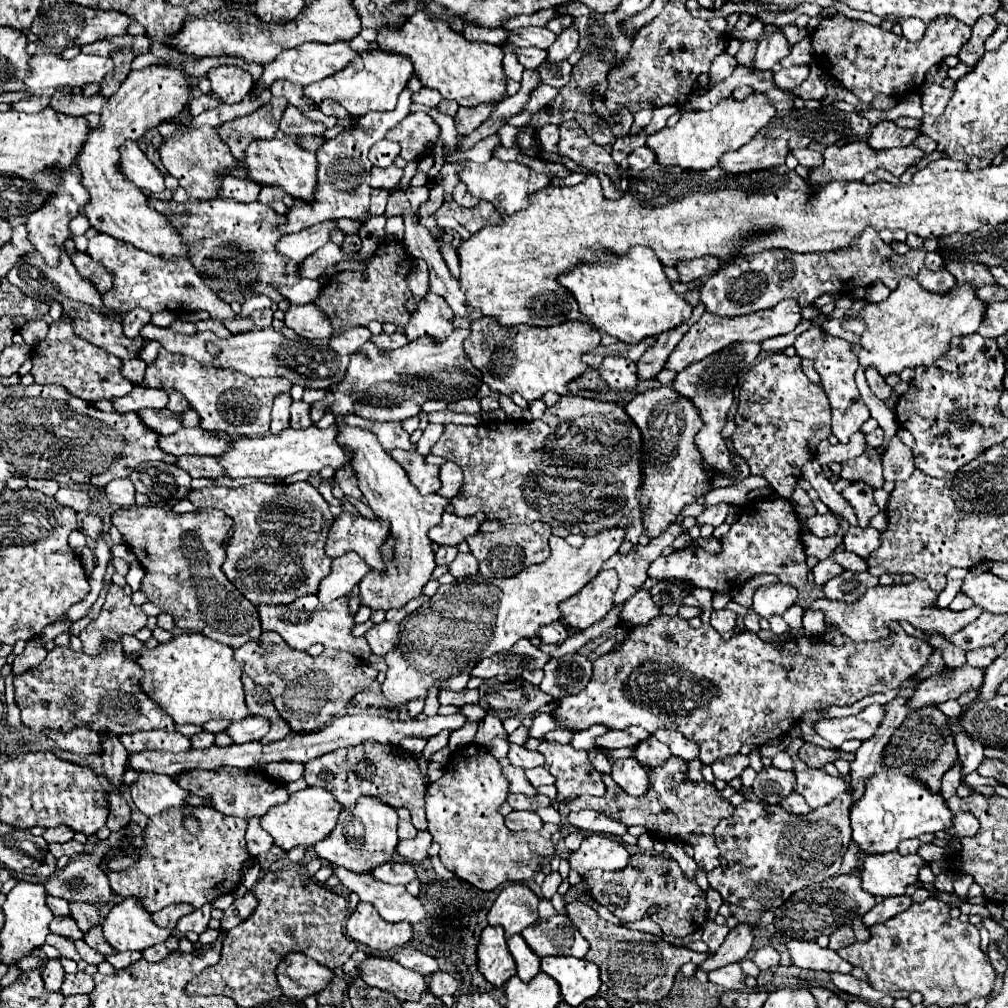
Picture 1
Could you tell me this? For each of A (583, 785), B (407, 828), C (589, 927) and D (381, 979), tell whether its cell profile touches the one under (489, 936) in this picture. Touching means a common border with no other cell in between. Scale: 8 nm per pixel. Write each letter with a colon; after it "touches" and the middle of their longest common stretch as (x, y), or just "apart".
A: apart
B: apart
C: apart
D: apart

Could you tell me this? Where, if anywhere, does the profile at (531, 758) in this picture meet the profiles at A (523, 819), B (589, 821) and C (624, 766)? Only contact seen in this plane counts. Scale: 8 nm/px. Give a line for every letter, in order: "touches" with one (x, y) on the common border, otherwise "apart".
A: apart
B: apart
C: apart

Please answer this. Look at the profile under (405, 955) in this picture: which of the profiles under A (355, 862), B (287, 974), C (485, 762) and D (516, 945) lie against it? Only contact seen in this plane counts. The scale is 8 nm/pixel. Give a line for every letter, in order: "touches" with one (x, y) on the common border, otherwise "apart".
A: apart
B: apart
C: apart
D: apart

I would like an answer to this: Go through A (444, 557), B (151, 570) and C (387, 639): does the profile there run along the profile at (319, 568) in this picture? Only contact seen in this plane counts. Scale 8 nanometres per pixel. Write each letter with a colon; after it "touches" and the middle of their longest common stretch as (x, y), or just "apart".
A: apart
B: touches (225, 555)
C: apart

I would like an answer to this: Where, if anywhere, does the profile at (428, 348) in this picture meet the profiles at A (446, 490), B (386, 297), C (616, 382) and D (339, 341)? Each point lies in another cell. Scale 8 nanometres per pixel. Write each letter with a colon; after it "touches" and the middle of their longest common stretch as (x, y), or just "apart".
A: apart
B: apart
C: apart
D: touches (356, 352)

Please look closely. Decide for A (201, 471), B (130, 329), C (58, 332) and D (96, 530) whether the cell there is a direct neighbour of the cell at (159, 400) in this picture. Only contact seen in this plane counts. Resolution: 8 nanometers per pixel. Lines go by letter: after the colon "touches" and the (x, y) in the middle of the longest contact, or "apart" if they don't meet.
A: apart
B: apart
C: touches (123, 395)
D: apart

